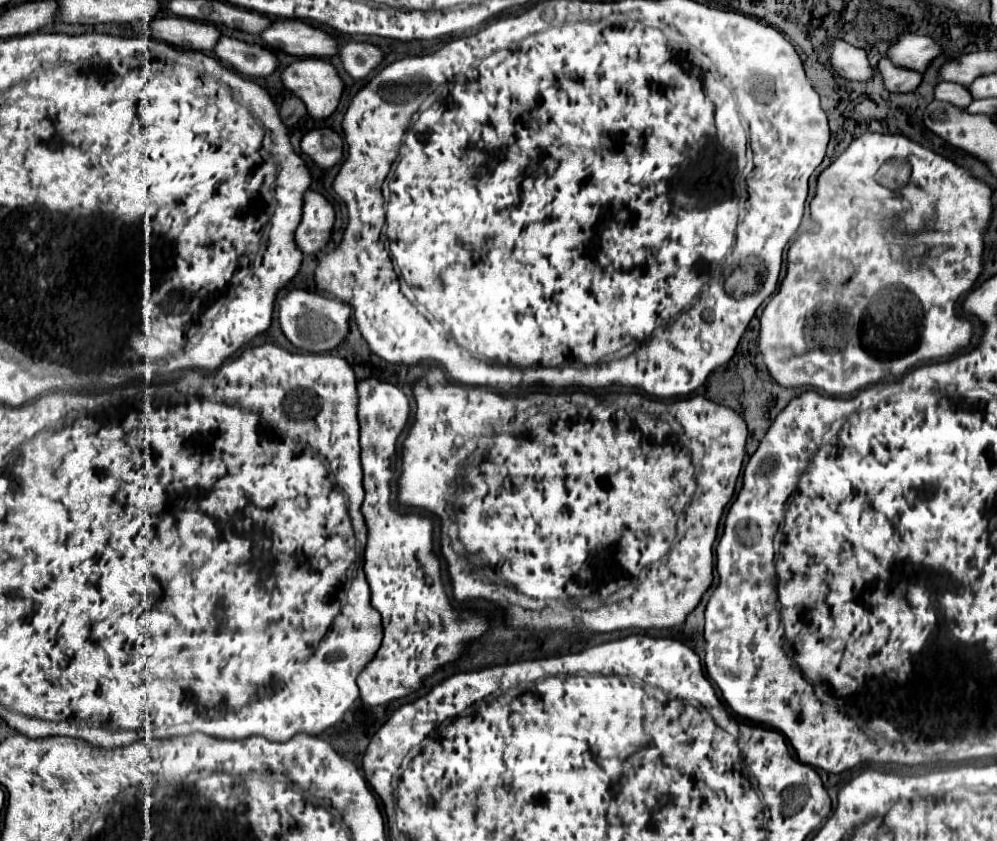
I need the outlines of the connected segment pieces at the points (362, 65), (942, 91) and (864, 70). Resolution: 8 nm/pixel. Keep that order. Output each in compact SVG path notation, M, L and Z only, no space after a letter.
M349 42L345 46L341 46L339 50L339 58L343 60L343 68L355 78L355 80L363 80L367 78L381 62L383 62L383 52L373 46L373 44L365 44L365 42Z
M941 82L935 88L935 98L943 100L943 102L951 102L951 104L961 106L961 108L967 108L973 102L971 92L965 86L955 84L955 82Z
M843 40L831 42L831 66L845 80L869 82L875 78L875 68L869 64L867 52L863 48L851 46Z

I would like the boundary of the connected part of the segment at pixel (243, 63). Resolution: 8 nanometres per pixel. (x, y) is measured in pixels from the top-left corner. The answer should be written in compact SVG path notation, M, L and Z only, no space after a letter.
M221 36L213 52L217 54L219 60L231 64L241 74L253 78L267 78L279 66L279 58L271 50L259 44L247 44L227 36Z

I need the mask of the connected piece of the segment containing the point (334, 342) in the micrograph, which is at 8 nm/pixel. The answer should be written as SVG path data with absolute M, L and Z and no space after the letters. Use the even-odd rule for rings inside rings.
M291 290L279 300L279 322L283 334L291 340L291 344L303 352L329 352L337 348L351 326L351 306L345 302L337 302L333 298L323 298L313 292L305 290ZM305 322L307 322L307 332L305 332Z

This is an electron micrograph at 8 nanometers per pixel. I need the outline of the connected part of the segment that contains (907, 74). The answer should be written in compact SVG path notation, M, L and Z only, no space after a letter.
M883 58L879 62L879 72L883 76L883 82L885 82L887 90L891 90L891 92L911 92L923 80L923 74L921 72L909 70L909 68L903 68L903 66L897 66L897 64L893 64L887 58Z

